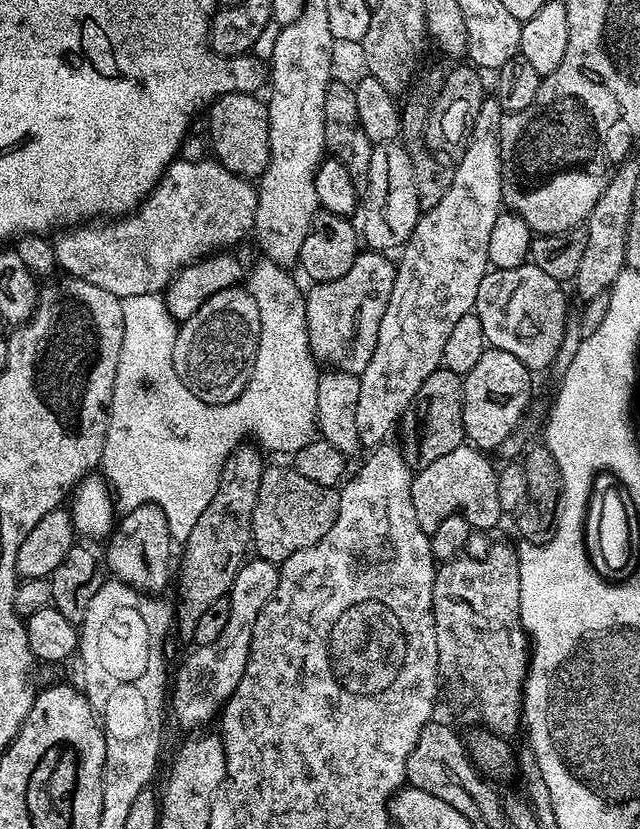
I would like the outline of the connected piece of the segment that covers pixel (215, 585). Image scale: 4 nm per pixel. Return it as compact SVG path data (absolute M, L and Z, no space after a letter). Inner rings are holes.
M241 444L223 464L218 490L210 505L202 512L190 534L183 541L184 554L178 570L179 602L174 606L174 630L186 640L192 640L194 628L211 602L231 591L237 571L244 563L251 545L254 502L257 501L261 474L266 467L261 451L252 444Z

